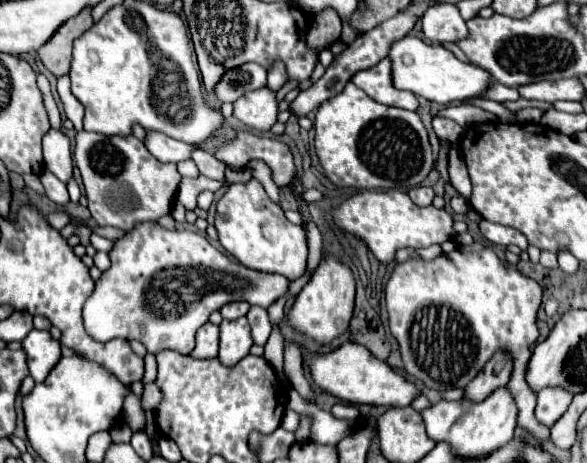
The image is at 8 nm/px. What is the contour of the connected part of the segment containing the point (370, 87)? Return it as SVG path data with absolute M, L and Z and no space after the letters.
M383 58L377 66L369 70L357 72L351 82L359 86L365 94L369 94L373 100L385 104L385 106L397 106L405 110L417 110L419 102L415 94L409 94L409 90L397 90L393 86L393 72L389 66L389 58Z

